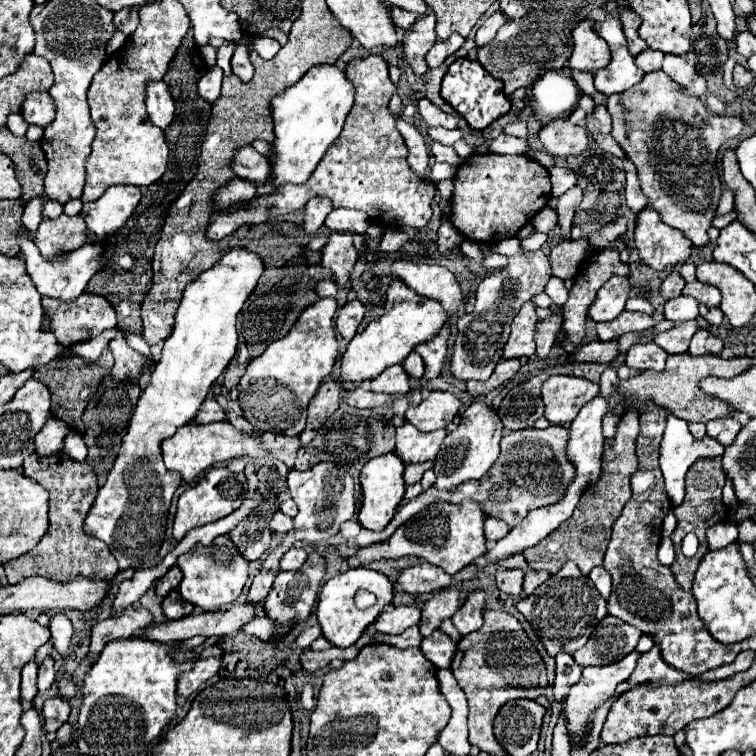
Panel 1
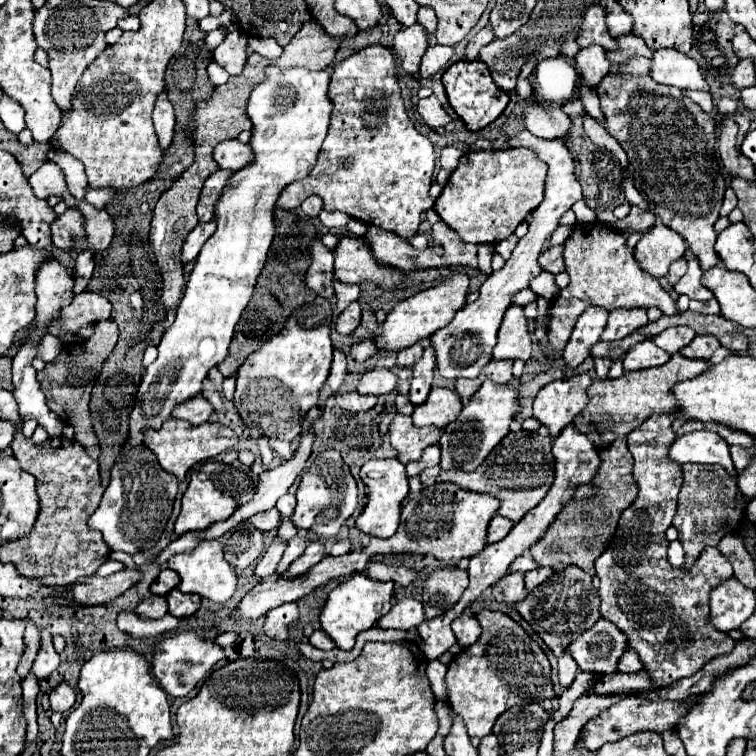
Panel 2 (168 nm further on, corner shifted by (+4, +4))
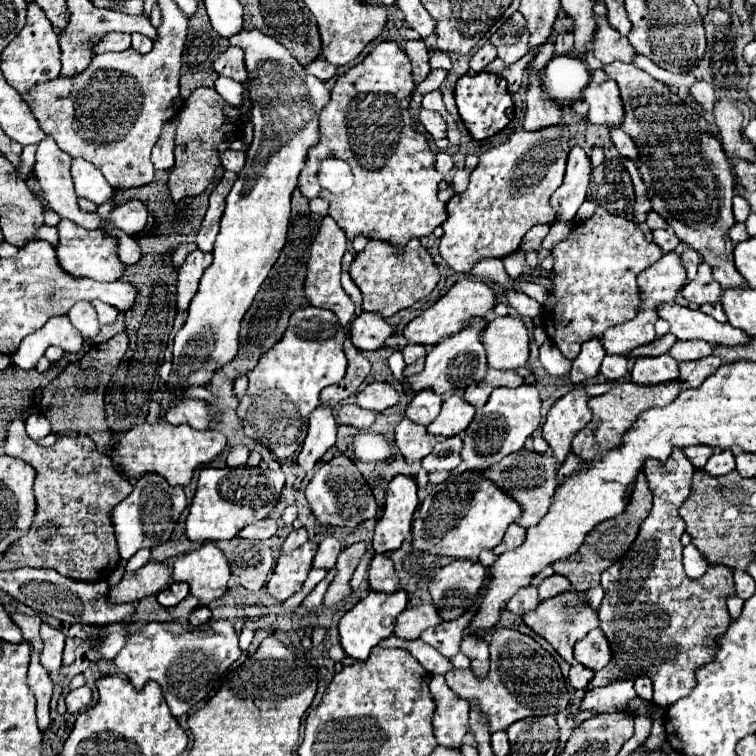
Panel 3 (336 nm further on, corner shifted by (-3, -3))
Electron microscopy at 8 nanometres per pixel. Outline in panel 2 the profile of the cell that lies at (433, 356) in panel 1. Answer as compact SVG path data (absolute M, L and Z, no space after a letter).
M426 346L424 356L412 368L414 376L412 376L408 400L414 406L424 404L424 400L428 398L428 392L430 392L430 386L432 386L432 378L434 378L434 368L436 368L436 364L434 364L434 356L432 356L432 348Z

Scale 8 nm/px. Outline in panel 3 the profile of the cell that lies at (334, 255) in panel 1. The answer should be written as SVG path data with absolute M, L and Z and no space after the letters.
M371 239L367 247L357 253L349 275L363 293L363 311L379 313L383 317L391 317L397 311L427 297L439 281L439 271L433 263L433 257L419 239L409 241L405 247L395 247L391 243L383 243L381 239Z

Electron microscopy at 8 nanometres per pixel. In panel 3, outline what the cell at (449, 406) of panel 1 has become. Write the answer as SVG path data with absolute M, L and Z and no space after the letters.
M451 395L443 401L441 413L433 423L427 425L427 431L431 435L443 435L443 437L453 437L459 435L461 431L467 429L475 415L475 409L459 395Z

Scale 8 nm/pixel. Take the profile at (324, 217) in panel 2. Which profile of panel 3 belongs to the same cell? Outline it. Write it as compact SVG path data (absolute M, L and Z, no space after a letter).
M327 215L319 227L315 243L311 245L311 255L309 255L309 263L307 263L307 279L305 279L305 295L311 301L311 305L331 309L343 327L349 325L349 321L353 319L353 309L355 309L353 301L343 291L341 281L339 281L343 253L347 251L345 245L347 245L347 237L343 235L341 227Z

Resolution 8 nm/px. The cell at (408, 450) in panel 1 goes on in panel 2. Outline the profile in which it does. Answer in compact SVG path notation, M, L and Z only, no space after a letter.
M396 414L390 424L390 442L398 450L398 460L408 464L412 460L420 460L426 446L436 444L440 440L438 428L418 428L412 424L410 416Z

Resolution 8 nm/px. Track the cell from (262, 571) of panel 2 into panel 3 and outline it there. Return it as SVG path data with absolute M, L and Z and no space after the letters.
M305 529L293 531L293 533L283 541L283 545L281 545L281 553L283 553L283 555L287 555L287 553L295 551L297 547L301 547L305 541L307 541L307 531L305 531Z

